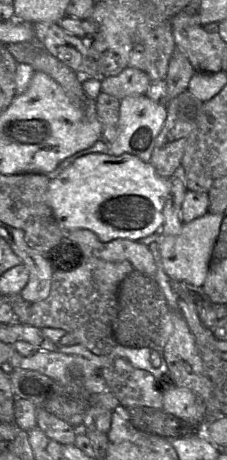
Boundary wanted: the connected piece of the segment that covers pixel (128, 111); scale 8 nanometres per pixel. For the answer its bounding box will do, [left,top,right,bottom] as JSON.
[108,95,166,162]

